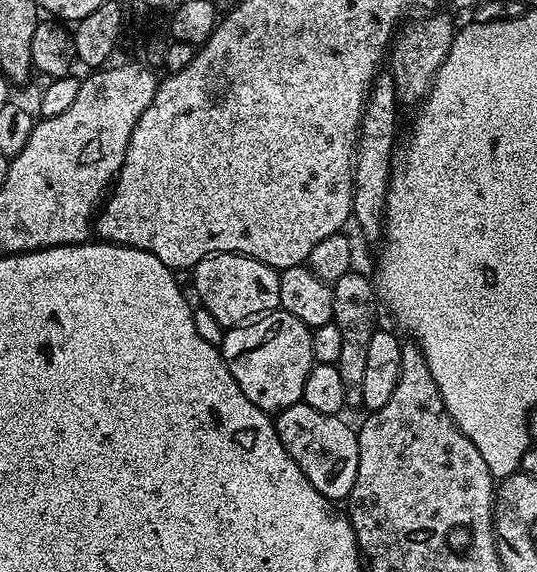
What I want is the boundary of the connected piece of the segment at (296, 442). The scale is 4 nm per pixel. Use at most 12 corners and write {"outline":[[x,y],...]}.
{"outline":[[304,402],[276,413],[279,442],[328,500],[359,474],[354,425]]}

